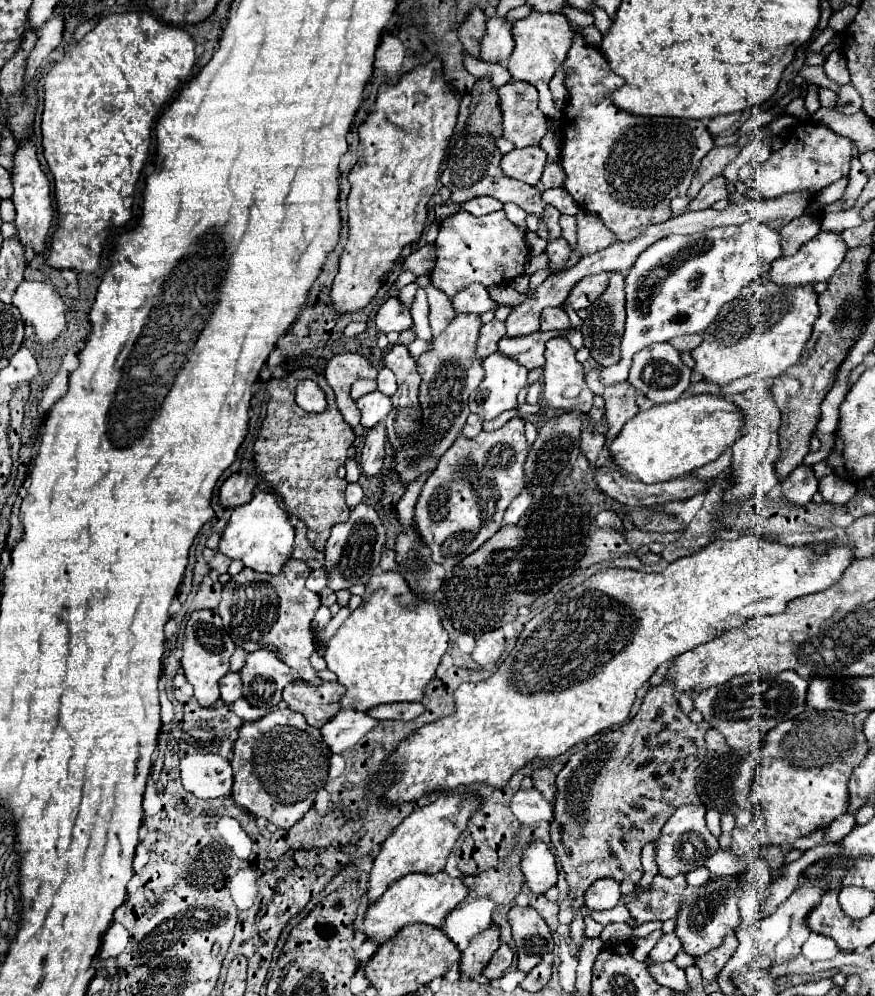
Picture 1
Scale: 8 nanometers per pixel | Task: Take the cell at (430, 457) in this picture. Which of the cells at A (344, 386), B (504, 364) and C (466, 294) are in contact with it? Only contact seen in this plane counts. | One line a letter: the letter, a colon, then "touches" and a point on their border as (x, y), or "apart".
A: apart
B: touches (477, 385)
C: touches (469, 313)

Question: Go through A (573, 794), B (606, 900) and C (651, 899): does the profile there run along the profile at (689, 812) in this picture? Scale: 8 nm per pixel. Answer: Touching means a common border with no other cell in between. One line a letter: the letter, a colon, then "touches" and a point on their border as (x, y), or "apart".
A: touches (673, 814)
B: apart
C: touches (670, 876)

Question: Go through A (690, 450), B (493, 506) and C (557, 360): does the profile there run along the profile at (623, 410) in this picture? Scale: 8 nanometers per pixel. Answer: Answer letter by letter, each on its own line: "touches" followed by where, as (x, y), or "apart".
A: touches (622, 426)
B: apart
C: touches (587, 384)

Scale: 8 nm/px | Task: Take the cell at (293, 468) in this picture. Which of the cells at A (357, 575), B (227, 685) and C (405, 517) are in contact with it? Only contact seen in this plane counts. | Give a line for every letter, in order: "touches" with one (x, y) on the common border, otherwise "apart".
A: touches (332, 527)
B: apart
C: apart

